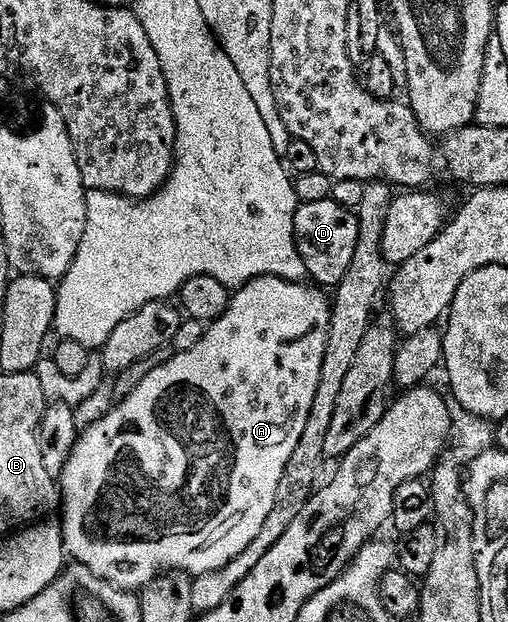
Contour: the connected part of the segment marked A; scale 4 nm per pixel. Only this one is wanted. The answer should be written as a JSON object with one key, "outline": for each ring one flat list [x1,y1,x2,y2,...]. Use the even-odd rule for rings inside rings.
{"outline":[[257,276,250,280,231,295,226,313,205,329,200,342,196,342,192,350,175,352,170,361,148,374,128,398,115,403,104,418,79,435,60,477,60,523,66,550,73,563,84,565,114,588,141,590,171,570,191,577,215,572,248,550,256,534,260,534,264,527,268,514,272,514,272,506,280,490,280,478,284,478,288,458,292,458,296,446,300,446,304,426,308,426,308,414,312,414,312,402,316,400,328,346,332,307,328,296,322,292,325,291,309,283,275,276]]}

